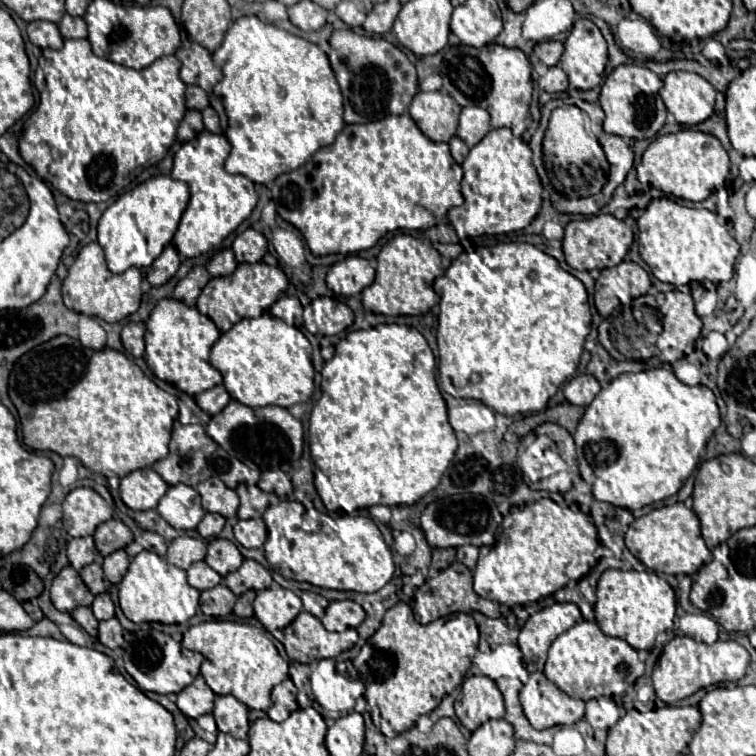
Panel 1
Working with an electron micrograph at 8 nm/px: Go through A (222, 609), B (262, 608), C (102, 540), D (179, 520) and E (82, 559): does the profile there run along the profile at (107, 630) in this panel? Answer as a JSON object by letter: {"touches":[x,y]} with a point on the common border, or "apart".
{"A":"apart","B":"apart","C":"apart","D":"apart","E":"apart"}

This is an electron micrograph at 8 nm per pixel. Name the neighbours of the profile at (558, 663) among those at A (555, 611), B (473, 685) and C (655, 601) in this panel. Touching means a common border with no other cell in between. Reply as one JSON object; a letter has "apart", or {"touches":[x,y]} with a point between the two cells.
{"A":{"touches":[555,639]},"B":"apart","C":{"touches":[616,636]}}

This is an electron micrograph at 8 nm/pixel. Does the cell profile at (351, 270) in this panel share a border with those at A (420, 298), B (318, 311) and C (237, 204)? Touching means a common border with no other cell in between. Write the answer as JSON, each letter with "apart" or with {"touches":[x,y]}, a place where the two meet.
{"A":{"touches":[371,283]},"B":{"touches":[339,298]},"C":"apart"}

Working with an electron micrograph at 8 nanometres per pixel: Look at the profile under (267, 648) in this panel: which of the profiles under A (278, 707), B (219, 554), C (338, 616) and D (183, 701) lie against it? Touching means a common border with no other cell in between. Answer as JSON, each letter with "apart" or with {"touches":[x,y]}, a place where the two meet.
{"A":{"touches":[272,690]},"B":"apart","C":"apart","D":{"touches":[207,684]}}

